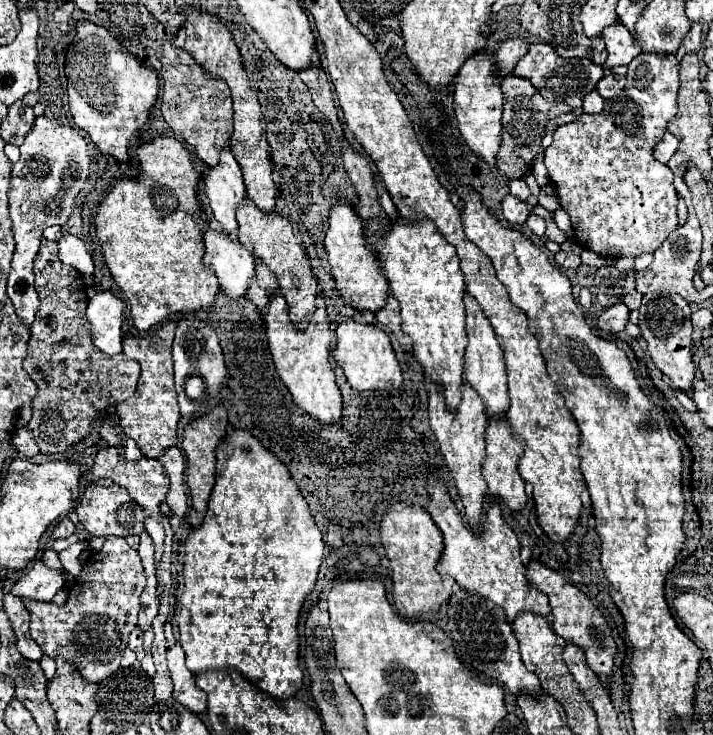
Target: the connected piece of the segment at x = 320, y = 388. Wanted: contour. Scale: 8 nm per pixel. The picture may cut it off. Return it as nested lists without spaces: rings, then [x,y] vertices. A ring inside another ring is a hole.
[[[275,294],[265,316],[265,326],[277,374],[289,388],[293,402],[321,424],[339,422],[343,418],[343,400],[335,380],[335,370],[331,368],[331,324],[327,320],[325,306],[319,306],[315,310],[307,330],[297,330],[289,320],[289,308],[285,298],[281,294]]]

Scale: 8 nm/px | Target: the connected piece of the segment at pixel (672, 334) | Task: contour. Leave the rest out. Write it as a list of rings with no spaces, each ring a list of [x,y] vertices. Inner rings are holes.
[[[653,292],[645,294],[639,308],[639,328],[641,336],[647,342],[647,352],[653,358],[655,366],[671,378],[673,388],[683,392],[691,390],[695,364],[691,358],[691,308],[679,294],[673,292]]]

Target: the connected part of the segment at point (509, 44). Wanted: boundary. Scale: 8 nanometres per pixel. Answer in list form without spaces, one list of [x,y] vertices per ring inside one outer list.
[[[509,38],[501,44],[501,48],[495,54],[495,66],[499,70],[499,76],[507,76],[513,72],[519,58],[527,52],[527,42],[521,38]]]

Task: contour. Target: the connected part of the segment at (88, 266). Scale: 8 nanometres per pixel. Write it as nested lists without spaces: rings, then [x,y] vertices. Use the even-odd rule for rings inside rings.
[[[63,234],[63,238],[59,240],[59,258],[65,264],[77,268],[83,276],[91,276],[93,274],[91,254],[89,254],[85,242],[75,234]]]

